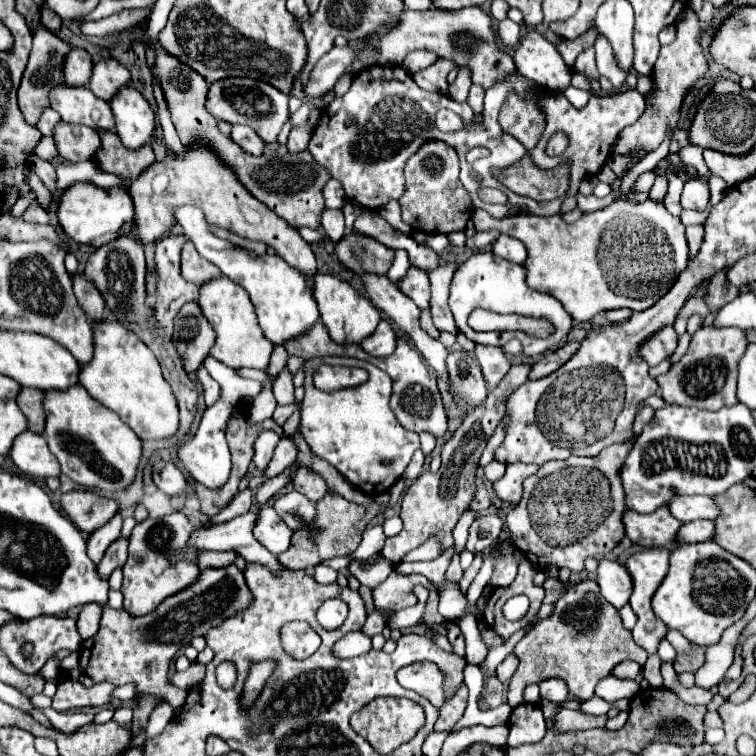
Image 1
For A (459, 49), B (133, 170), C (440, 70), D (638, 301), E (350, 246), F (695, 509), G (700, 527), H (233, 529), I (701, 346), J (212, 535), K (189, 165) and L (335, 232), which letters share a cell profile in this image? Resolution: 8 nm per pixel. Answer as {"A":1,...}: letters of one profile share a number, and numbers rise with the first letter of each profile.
{"A":1,"B":2,"C":3,"D":4,"E":5,"F":6,"G":7,"H":8,"I":9,"J":8,"K":10,"L":11}

